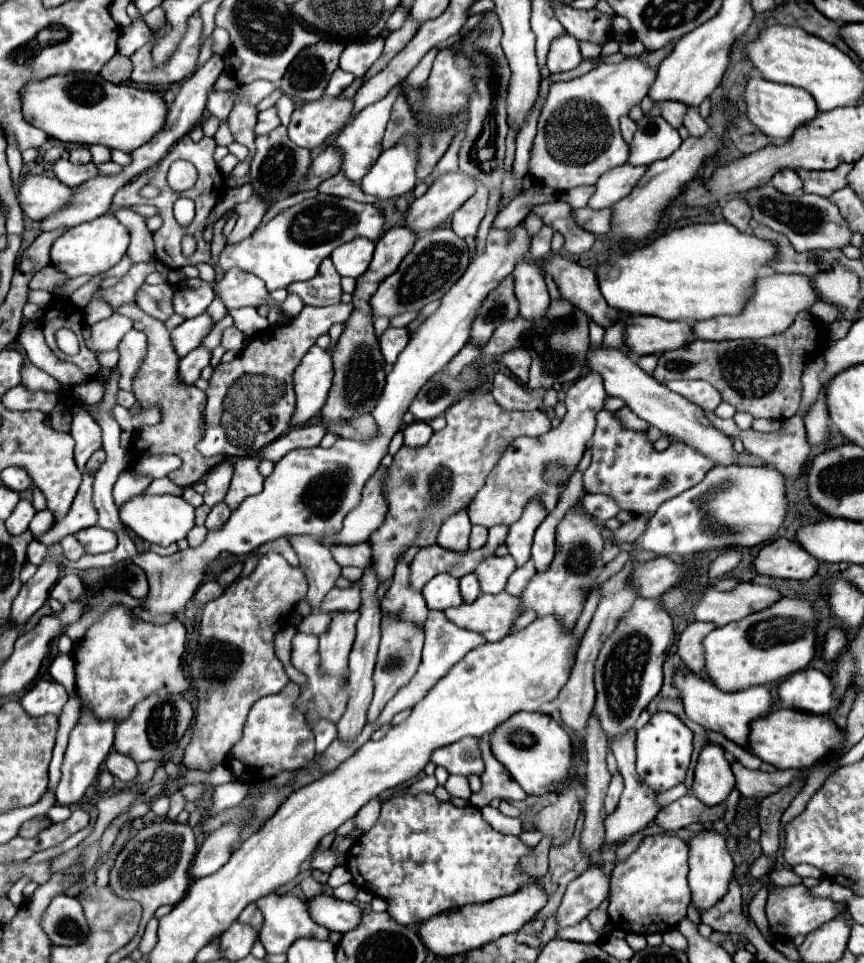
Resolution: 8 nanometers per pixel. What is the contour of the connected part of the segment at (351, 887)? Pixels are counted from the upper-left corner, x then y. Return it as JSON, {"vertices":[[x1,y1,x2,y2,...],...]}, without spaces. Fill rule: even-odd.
{"vertices":[[345,883,345,885,341,885,341,887,337,887,335,891,333,891,333,895,337,897,337,899,347,899,347,901,355,901,355,899,349,899,349,897,357,897,357,885,355,883]]}

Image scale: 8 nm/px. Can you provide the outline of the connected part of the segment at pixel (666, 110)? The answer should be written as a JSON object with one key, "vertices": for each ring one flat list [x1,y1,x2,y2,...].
{"vertices":[[665,101,665,105,661,105,663,119,665,119,665,121,669,121,675,129,679,129,679,127,683,125,683,119,685,119,687,111,689,111,689,107,685,107,685,105,677,103,677,101,671,101,671,103,667,103,667,101]]}

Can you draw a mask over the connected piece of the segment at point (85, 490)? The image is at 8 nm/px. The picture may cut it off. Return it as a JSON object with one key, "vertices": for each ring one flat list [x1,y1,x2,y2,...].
{"vertices":[[83,473,83,483,77,491,77,497,75,497,69,513,65,515,65,519,55,523,55,527,51,531,38,538,40,543,51,546,53,543,61,541,65,535,73,535,77,531,93,527,97,523,97,511,91,501,91,483,93,483,93,473]]}

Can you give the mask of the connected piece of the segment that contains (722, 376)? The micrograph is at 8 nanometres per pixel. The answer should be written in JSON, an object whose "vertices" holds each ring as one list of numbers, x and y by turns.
{"vertices":[[803,311,795,317,795,321,783,331,773,337,765,339,737,339,737,341,693,341,691,345,683,345,679,349,665,351,659,357,659,365,653,371,653,377,659,383,667,383,671,379,705,379,713,387,719,389,723,401,731,403,737,411,747,411,755,419,767,417,767,419,789,419,799,409,801,399,801,369,809,357,819,349,819,335,825,335,823,325,815,321,815,317,809,311]]}

